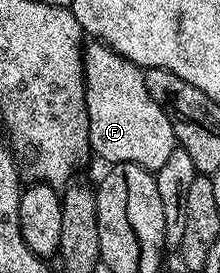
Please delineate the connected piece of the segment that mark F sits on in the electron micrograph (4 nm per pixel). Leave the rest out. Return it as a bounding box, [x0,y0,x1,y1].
[84,43,178,171]

